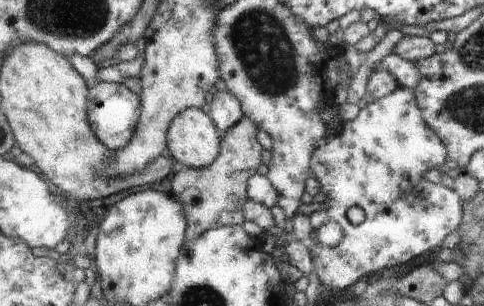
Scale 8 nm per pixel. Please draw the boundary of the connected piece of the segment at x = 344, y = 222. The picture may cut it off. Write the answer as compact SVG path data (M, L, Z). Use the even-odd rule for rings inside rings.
M402 86L386 98L377 99L363 107L357 118L343 122L339 131L330 132L325 143L314 152L311 163L312 176L319 181L321 191L328 195L322 209L311 217L312 225L316 228L332 220L342 230L342 239L338 245L326 247L315 243L310 250L314 271L325 289L347 289L357 281L380 276L385 269L401 267L441 245L441 241L462 224L463 204L458 193L443 184L435 185L423 179L423 173L429 167L444 165L448 151L445 147L441 137L426 123L413 91ZM353 206L365 212L365 221L360 225L352 225L348 221L346 212Z

